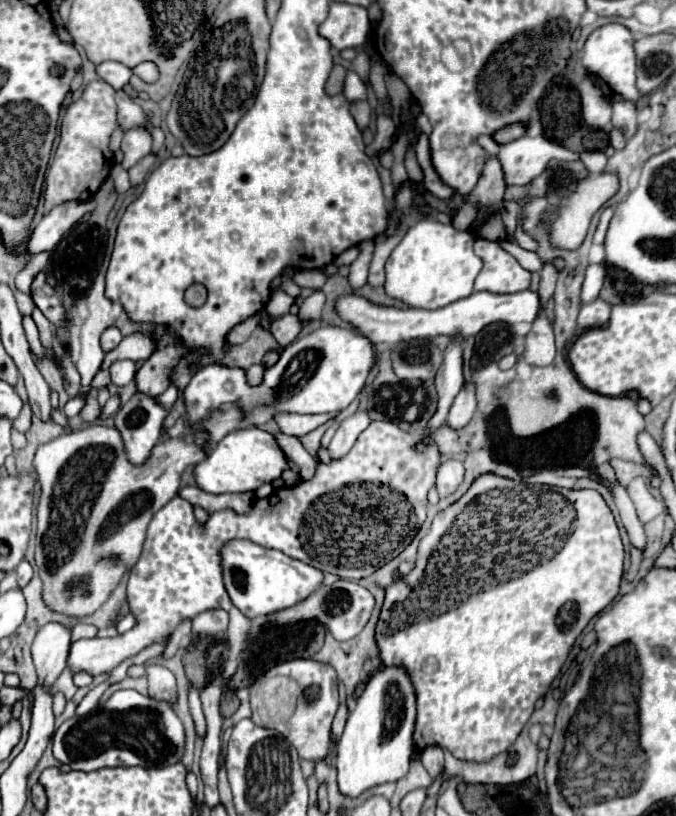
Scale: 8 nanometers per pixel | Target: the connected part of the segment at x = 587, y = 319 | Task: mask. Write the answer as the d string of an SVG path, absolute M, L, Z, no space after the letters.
M597 298L597 300L593 300L593 302L581 306L577 324L579 324L581 330L603 326L603 324L609 320L609 312L611 312L611 306L609 306L605 300Z

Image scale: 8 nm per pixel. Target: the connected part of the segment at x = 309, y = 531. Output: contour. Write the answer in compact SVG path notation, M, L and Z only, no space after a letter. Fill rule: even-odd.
M383 420L371 422L369 428L357 438L355 446L347 456L331 460L329 464L317 462L317 470L311 480L301 482L297 486L277 488L269 498L257 498L251 506L251 512L247 514L219 510L209 518L205 526L199 526L193 514L193 504L183 500L181 496L175 496L153 516L147 528L143 552L129 576L127 602L129 606L133 606L137 626L117 638L91 638L73 642L67 664L73 668L73 672L85 670L91 676L107 674L125 658L139 654L151 642L167 638L183 618L195 618L199 612L205 612L209 608L229 610L233 604L223 584L221 548L225 542L235 538L259 542L259 546L275 546L291 558L309 562L311 566L317 566L321 572L331 572L345 580L361 580L371 576L377 568L401 554L401 550L405 550L405 546L415 538L417 530L425 522L427 492L435 486L437 466L439 448L431 438L415 440L397 424ZM419 442L425 442L423 450L415 448ZM387 480L405 480L405 494L397 488L391 488Z

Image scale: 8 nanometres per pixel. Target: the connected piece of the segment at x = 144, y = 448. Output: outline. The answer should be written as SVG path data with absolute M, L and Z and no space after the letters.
M135 392L133 398L113 416L131 464L141 466L151 456L167 414L169 410L163 408L153 396Z

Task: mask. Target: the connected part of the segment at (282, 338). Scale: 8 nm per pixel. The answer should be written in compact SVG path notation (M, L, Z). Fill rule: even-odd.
M263 314L261 324L273 332L279 348L289 346L297 338L297 334L301 332L301 328L305 326L305 322L299 322L299 318L293 316L293 314L287 314L287 316L277 318L277 320L271 320L271 322L269 322L267 314Z

